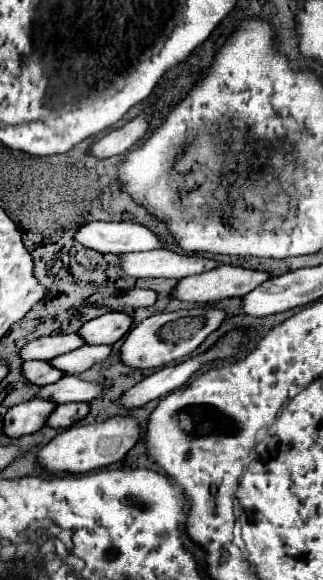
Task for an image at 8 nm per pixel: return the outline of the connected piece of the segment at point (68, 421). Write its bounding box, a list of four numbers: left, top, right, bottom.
[47,402,91,428]

